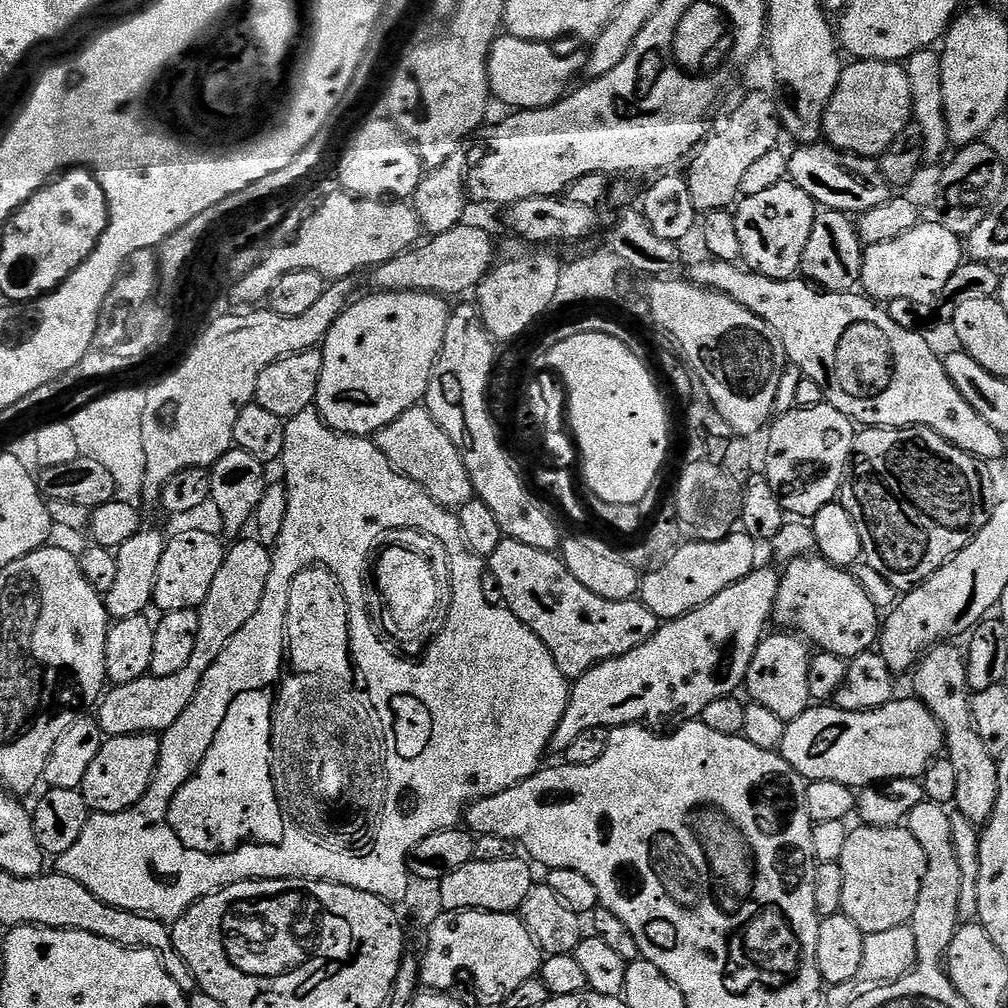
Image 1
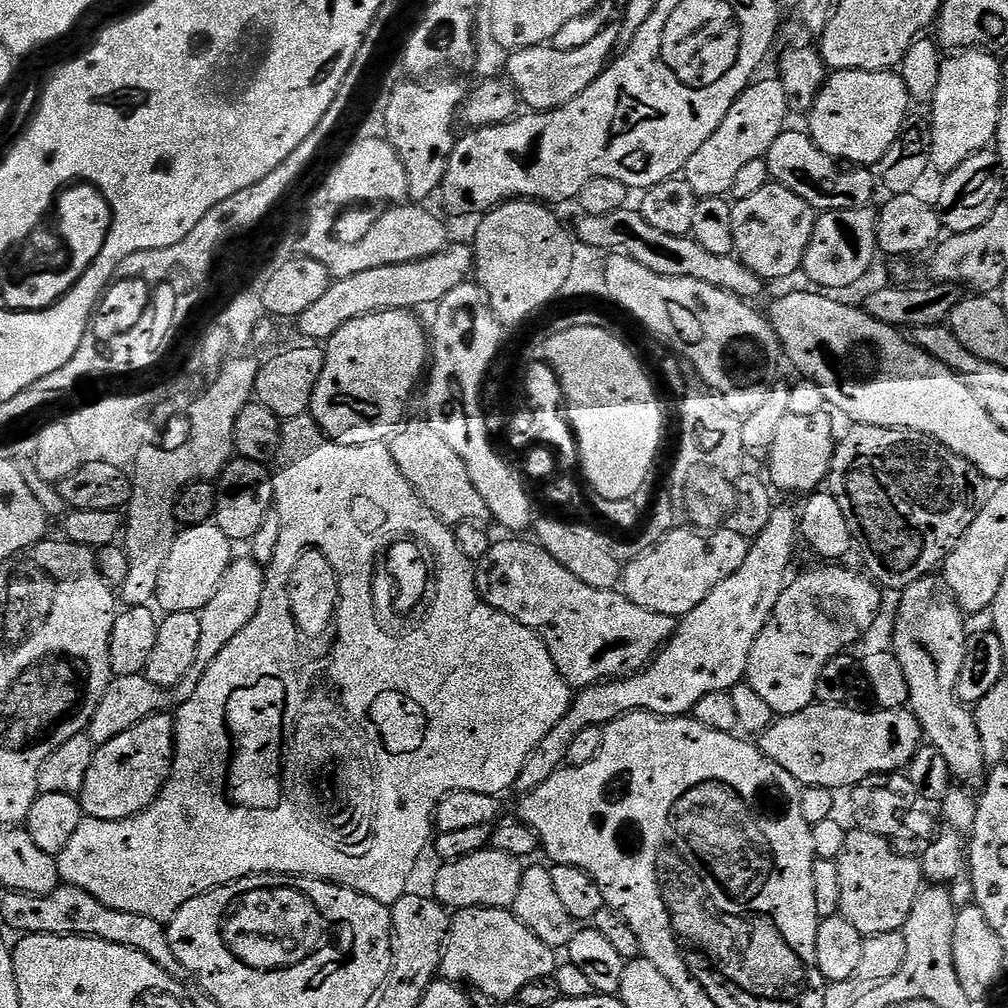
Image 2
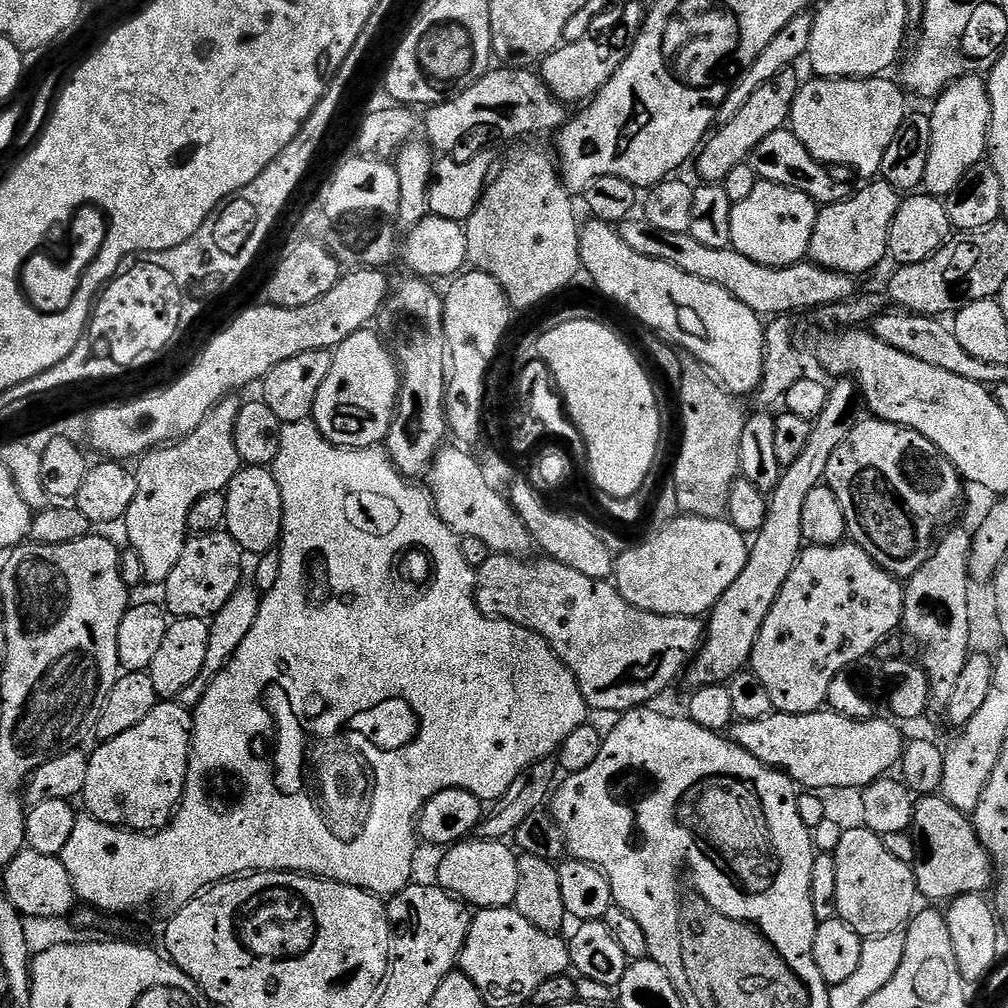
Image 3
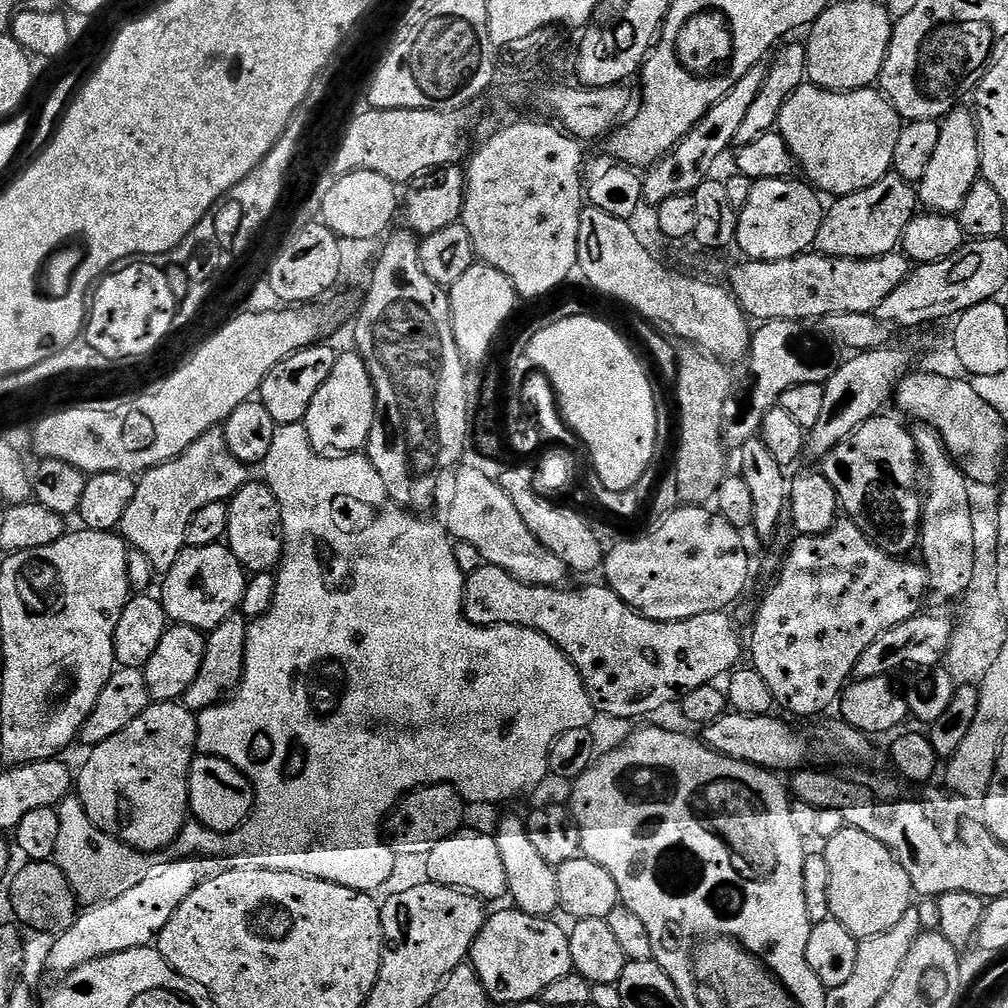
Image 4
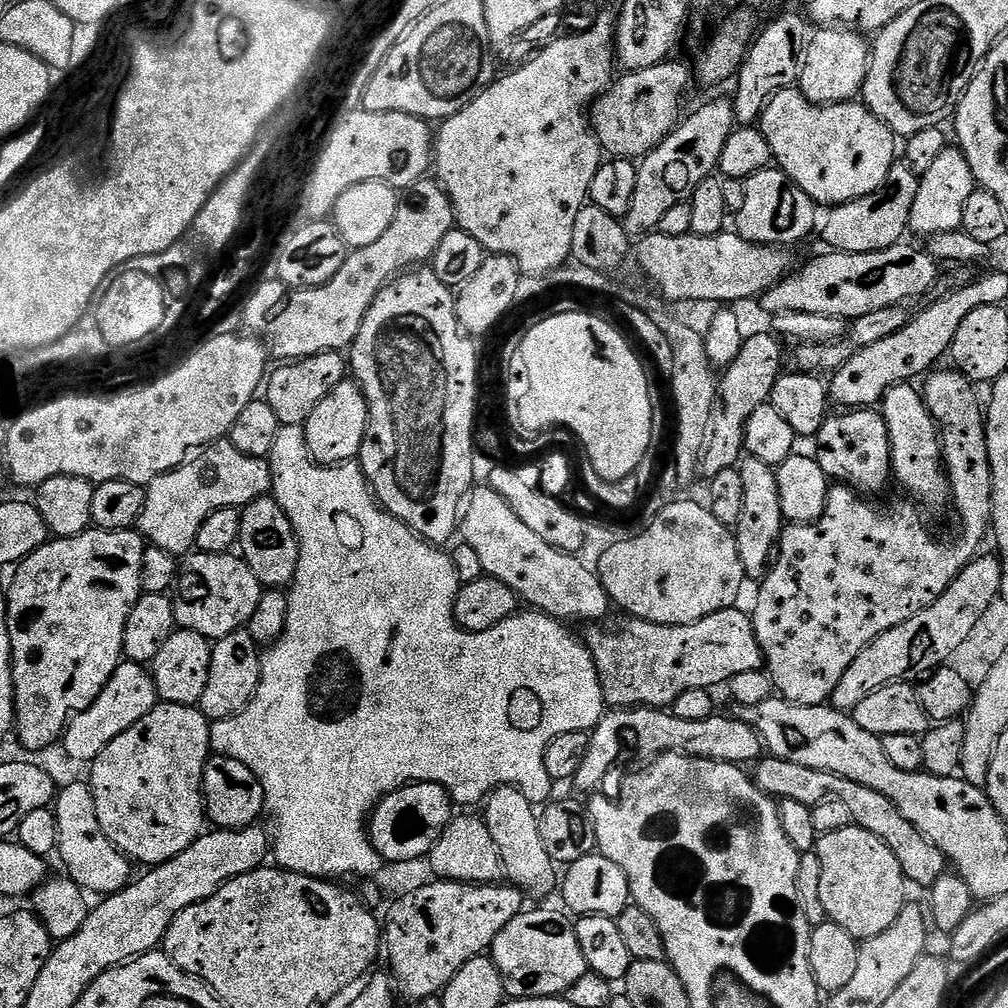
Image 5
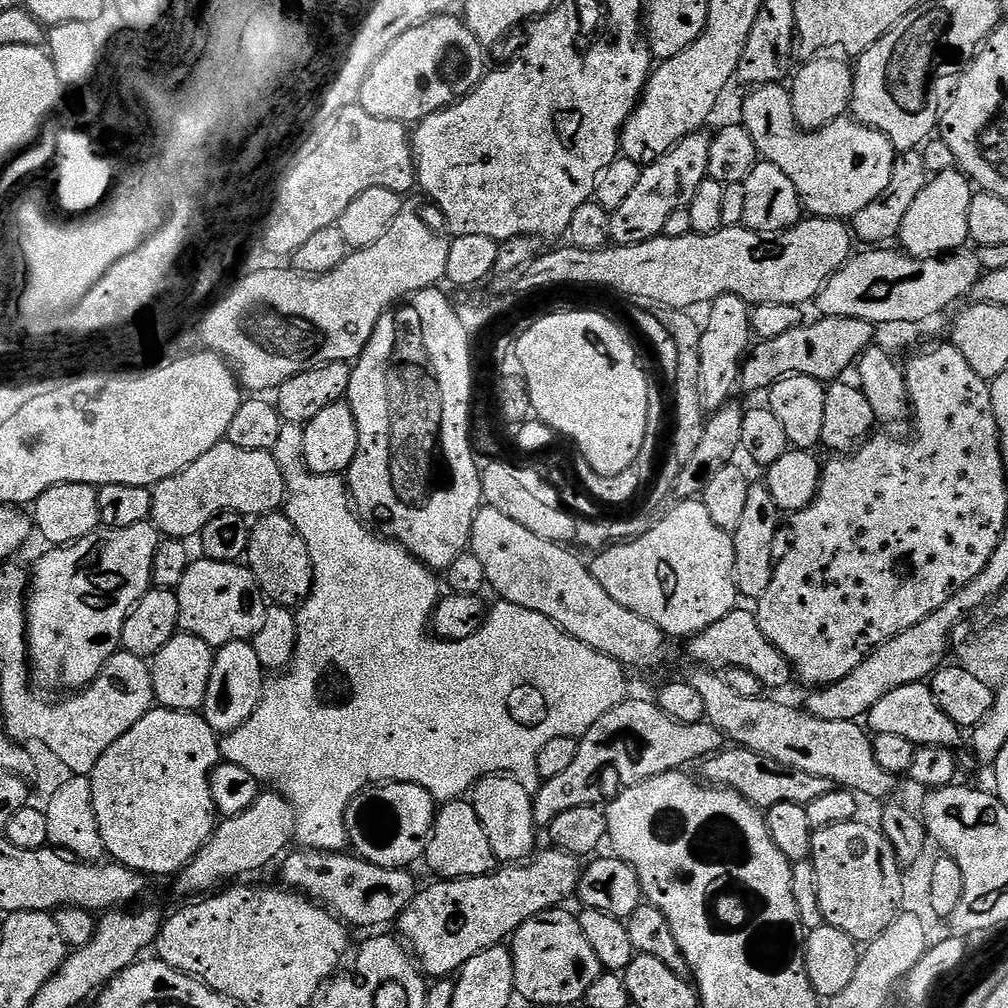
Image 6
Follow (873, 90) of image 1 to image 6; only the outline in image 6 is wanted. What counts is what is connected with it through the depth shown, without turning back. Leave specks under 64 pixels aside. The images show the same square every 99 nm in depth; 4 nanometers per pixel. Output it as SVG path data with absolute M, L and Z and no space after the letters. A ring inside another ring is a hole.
M783 83L761 84L749 92L752 93L744 100L742 117L745 130L750 138L754 138L757 153L767 163L778 166L778 170L782 170L782 174L794 182L794 190L798 190L801 205L807 211L809 208L813 217L847 221L856 216L858 210L866 210L866 206L870 206L870 202L874 202L874 198L878 198L878 194L890 186L898 153L877 128L868 128L855 118L841 118L830 122L825 128L819 128L817 132L809 132L797 125L792 93Z

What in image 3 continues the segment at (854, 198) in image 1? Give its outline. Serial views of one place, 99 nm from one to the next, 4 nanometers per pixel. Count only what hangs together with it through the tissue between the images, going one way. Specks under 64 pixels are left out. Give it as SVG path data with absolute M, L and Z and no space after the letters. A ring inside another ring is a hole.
M787 127L774 130L767 138L762 138L758 146L754 146L752 155L748 157L747 164L752 167L754 174L760 180L769 180L778 186L790 186L802 194L806 194L817 206L837 204L848 199L850 188L840 180L831 176L825 165L818 163L812 155L798 142L798 138Z

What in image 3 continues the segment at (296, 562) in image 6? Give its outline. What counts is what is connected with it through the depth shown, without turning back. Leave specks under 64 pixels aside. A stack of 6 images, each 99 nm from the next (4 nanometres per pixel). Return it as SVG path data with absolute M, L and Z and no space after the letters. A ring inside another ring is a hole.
M241 467L228 483L224 497L226 498L224 528L234 538L241 553L253 552L253 557L259 558L279 545L284 530L284 511L282 494L278 490L278 482L271 467Z

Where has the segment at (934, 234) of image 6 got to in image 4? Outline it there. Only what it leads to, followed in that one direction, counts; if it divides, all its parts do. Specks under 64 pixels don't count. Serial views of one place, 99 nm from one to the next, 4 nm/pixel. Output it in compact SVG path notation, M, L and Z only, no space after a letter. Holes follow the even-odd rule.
M957 106L939 121L938 146L930 157L930 166L918 182L918 200L927 211L945 214L959 213L970 186L981 179L980 174L980 131L976 129L976 118L964 106Z

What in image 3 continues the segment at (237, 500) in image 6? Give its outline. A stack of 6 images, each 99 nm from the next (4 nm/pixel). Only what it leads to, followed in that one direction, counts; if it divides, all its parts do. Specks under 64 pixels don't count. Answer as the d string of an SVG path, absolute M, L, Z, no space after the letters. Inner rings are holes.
M235 395L227 396L206 414L206 418L189 436L183 437L167 446L152 449L139 457L135 465L136 489L134 490L134 502L130 502L130 510L124 515L122 527L128 531L127 547L136 552L140 559L140 569L144 572L144 579L150 585L163 585L170 578L170 570L178 566L178 558L182 558L184 542L189 535L188 514L190 506L202 498L202 494L214 494L224 492L228 483L239 472L242 461L238 454L238 446L234 446L234 422L238 422L241 401Z

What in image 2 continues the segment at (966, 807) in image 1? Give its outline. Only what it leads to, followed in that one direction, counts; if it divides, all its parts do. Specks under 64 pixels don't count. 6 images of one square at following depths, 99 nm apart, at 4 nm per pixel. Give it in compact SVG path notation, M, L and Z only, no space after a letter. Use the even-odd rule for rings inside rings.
M935 575L923 576L918 582L903 589L899 596L900 609L896 612L896 625L892 628L890 650L898 658L902 670L906 673L906 686L910 686L907 707L920 724L921 733L926 737L927 743L933 748L942 750L942 758L946 758L953 777L959 783L961 780L964 784L979 785L986 776L982 738L978 734L973 709L961 702L956 693L962 674L962 662L966 662L966 646L970 635L966 622L964 626L965 613L945 591Z

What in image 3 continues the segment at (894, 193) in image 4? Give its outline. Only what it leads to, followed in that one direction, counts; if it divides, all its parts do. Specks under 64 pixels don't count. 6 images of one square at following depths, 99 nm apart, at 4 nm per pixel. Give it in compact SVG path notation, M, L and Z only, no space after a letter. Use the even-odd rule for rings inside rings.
M882 178L865 184L868 185L861 192L853 191L848 199L837 204L825 204L817 211L808 256L811 263L826 272L859 278L863 272L878 267L888 256L890 226L894 222L894 214L898 214L902 196Z

